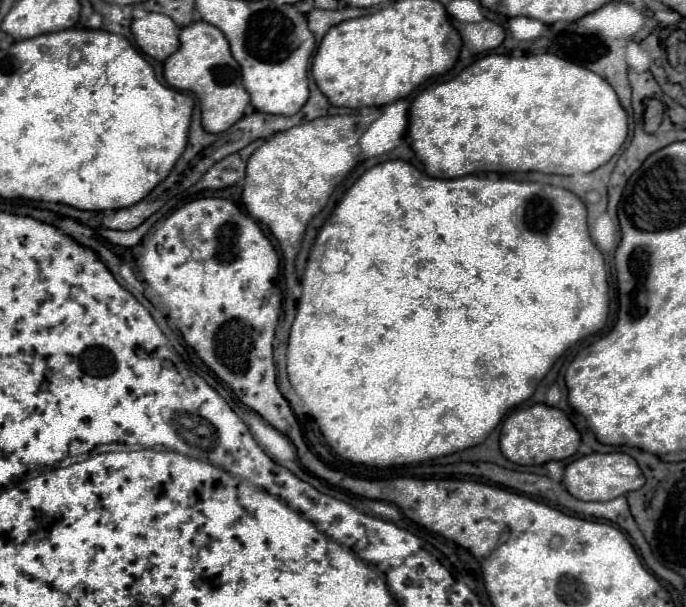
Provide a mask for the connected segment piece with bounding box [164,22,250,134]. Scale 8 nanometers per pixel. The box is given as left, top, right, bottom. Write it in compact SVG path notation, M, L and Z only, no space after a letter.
M194 22L180 30L180 48L164 62L164 78L172 88L192 92L200 100L202 126L210 134L228 130L244 116L244 110L250 104L242 86L240 66L230 54L228 40L208 22Z

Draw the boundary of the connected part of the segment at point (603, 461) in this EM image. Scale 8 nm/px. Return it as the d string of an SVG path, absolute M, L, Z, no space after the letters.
M594 452L588 456L580 456L572 460L564 472L564 486L578 500L612 500L632 490L638 490L642 484L644 476L636 460L622 452L612 452L612 454Z

